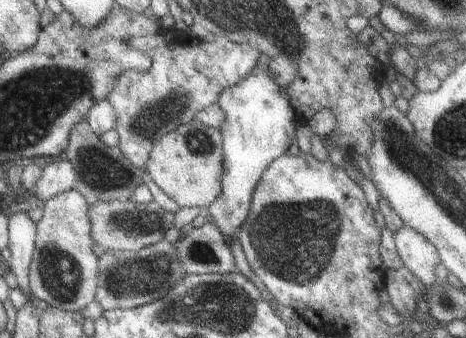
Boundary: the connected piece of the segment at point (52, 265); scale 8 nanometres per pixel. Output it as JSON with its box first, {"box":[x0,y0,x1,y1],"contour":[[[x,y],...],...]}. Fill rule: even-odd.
{"box":[28,188,97,313],"contour":[[[74,188],[59,192],[43,202],[42,217],[35,224],[35,245],[28,273],[29,293],[32,299],[44,301],[49,307],[79,313],[93,301],[97,279],[97,257],[91,251],[94,243],[89,235],[89,222],[86,216],[88,205]]]}

